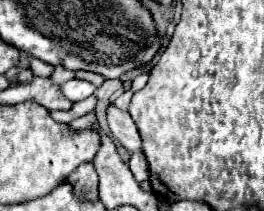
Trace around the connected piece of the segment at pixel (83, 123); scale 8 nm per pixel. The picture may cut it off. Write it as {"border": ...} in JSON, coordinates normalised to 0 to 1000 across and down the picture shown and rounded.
{"border":[[[348,521],[333,540],[269,573],[261,597],[273,597],[273,611],[280,616],[330,611],[348,583],[364,573],[364,564],[364,536],[356,521]]]}

